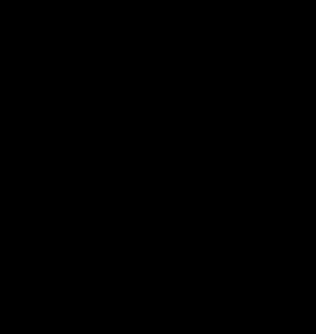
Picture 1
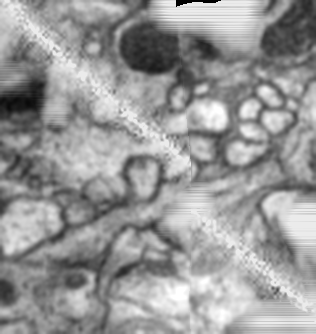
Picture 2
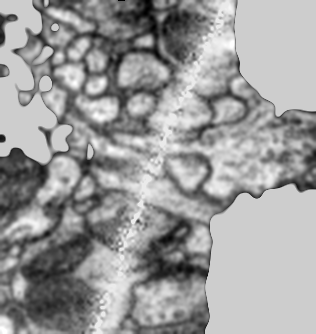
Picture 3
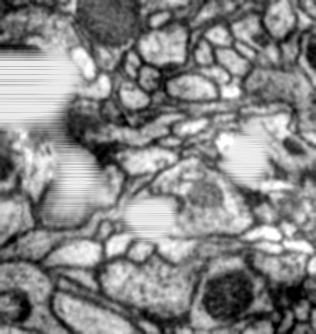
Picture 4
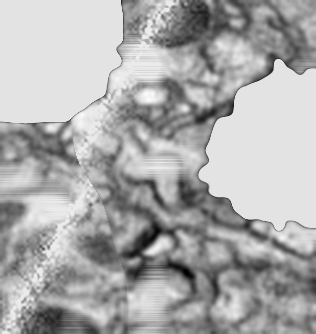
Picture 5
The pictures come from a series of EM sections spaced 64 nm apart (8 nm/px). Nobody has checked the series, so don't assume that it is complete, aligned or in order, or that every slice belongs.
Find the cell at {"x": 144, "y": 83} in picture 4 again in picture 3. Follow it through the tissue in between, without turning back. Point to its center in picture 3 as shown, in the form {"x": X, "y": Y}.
{"x": 139, "y": 103}

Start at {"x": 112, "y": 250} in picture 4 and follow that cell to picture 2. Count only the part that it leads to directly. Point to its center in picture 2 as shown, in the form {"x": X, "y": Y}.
{"x": 150, "y": 239}

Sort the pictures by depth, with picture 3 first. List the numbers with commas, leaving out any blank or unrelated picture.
3, 2, 5, 4

